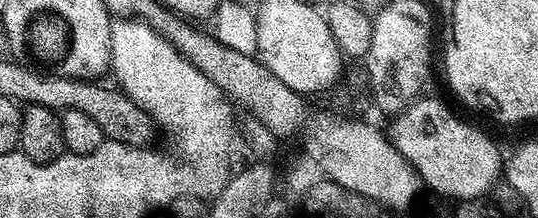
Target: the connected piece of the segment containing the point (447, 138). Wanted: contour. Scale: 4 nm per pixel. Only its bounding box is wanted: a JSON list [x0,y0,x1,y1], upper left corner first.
[388,97,503,200]

